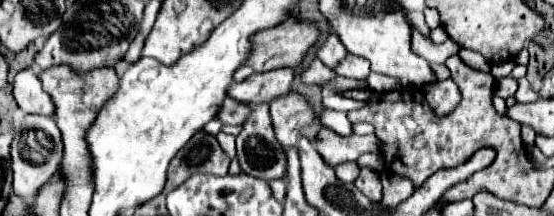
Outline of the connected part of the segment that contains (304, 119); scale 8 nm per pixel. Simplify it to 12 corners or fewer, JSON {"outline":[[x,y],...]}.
{"outline":[[300,93],[270,103],[276,139],[298,145],[300,129],[316,121],[312,103]]}

